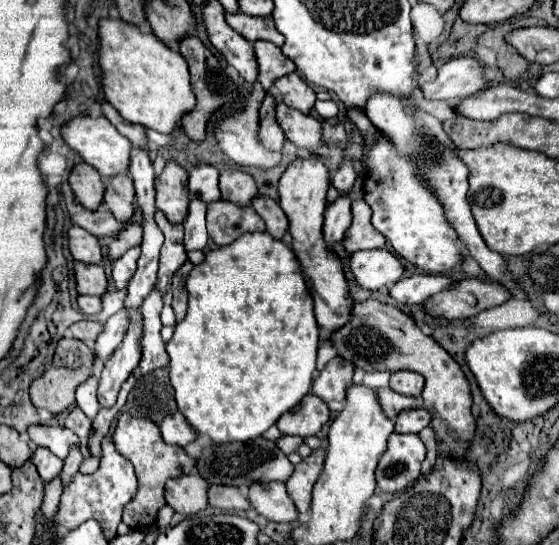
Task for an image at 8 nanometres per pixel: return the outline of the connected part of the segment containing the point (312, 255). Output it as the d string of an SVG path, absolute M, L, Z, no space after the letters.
M318 156L310 158L296 158L280 178L280 208L286 212L290 220L290 236L292 236L292 250L300 262L304 272L304 280L310 288L314 298L314 312L320 324L320 338L330 340L336 328L342 328L348 322L350 308L354 300L348 294L348 282L344 278L342 262L336 254L332 254L322 238L322 222L324 222L324 208L326 208L326 192L330 186L330 172L318 160Z

